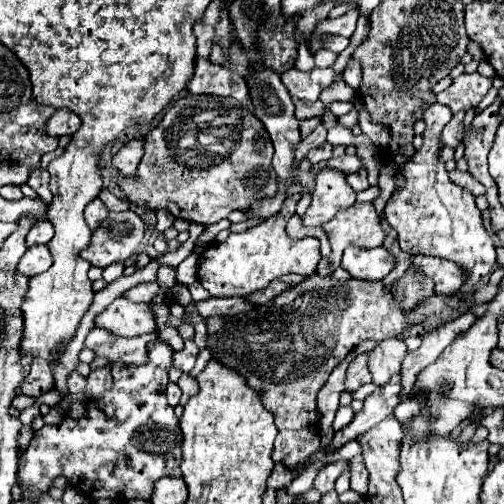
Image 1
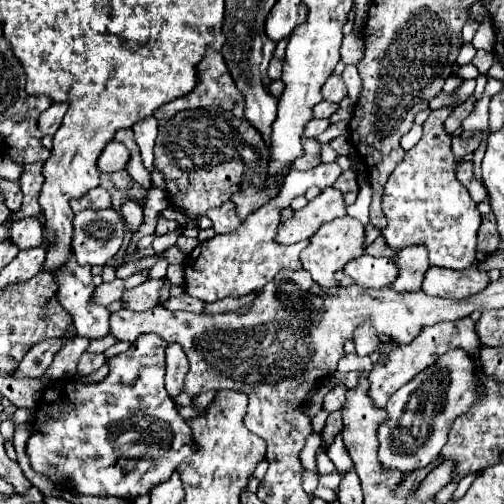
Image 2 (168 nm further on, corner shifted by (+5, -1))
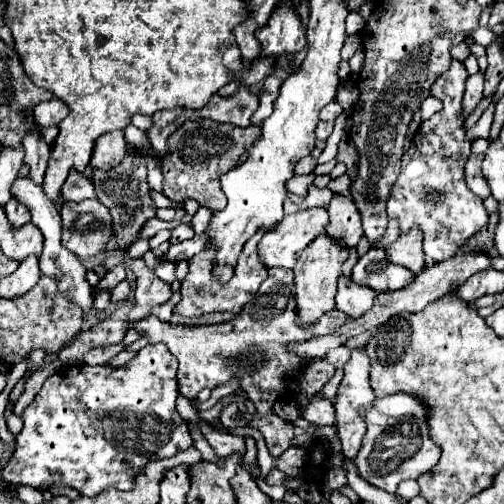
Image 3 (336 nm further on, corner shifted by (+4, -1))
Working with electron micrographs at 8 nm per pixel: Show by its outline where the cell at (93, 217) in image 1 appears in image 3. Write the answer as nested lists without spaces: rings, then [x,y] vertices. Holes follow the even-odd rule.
[[[70,171],[66,183],[62,185],[62,197],[66,201],[84,201],[94,195],[94,185],[90,183],[90,179],[86,179],[84,173],[80,171]]]

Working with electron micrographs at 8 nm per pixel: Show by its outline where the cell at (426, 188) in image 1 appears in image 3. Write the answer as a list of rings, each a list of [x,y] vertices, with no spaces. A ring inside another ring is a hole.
[[[452,59],[448,71],[444,71],[430,95],[444,103],[444,109],[424,121],[414,135],[410,149],[402,157],[402,167],[398,181],[394,183],[392,195],[388,199],[388,217],[400,221],[400,231],[406,233],[410,227],[418,227],[424,233],[424,253],[434,261],[450,259],[468,237],[488,225],[488,211],[464,181],[464,163],[470,157],[472,141],[466,139],[462,115],[464,83],[468,71],[462,61]]]

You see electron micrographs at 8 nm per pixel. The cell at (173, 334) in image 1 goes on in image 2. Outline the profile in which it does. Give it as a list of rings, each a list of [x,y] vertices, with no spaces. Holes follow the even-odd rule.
[[[179,343],[167,345],[167,373],[165,373],[165,389],[171,397],[183,391],[183,379],[189,371],[187,355]]]

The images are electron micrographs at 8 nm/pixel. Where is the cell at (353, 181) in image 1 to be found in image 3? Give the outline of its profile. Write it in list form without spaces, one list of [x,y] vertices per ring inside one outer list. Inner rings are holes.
[[[344,173],[342,177],[332,179],[332,181],[328,183],[328,189],[334,191],[334,193],[344,193],[344,195],[348,195],[348,193],[350,193],[350,175]]]

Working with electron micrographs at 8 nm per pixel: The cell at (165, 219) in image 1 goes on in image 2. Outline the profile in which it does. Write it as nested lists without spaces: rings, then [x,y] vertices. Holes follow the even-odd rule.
[[[111,141],[111,143],[103,149],[97,167],[99,167],[103,173],[115,173],[115,171],[125,169],[125,167],[129,165],[129,159],[131,159],[129,149],[127,149],[125,145],[121,145],[121,143]]]

